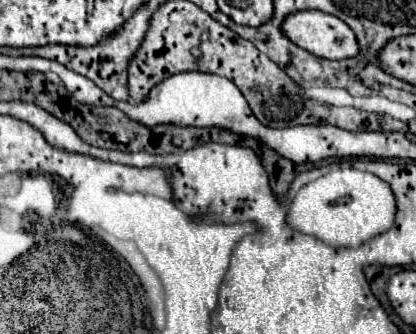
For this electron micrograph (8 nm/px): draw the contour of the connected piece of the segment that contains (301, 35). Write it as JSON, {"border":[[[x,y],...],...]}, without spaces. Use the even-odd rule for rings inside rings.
{"border":[[[320,10],[292,12],[284,18],[280,28],[290,42],[312,52],[314,56],[328,58],[328,60],[342,60],[342,58],[352,58],[352,56],[358,54],[358,42],[356,42],[354,32],[346,26],[346,22],[342,22],[340,18],[336,18],[332,14],[326,14],[326,12],[320,12]]]}

